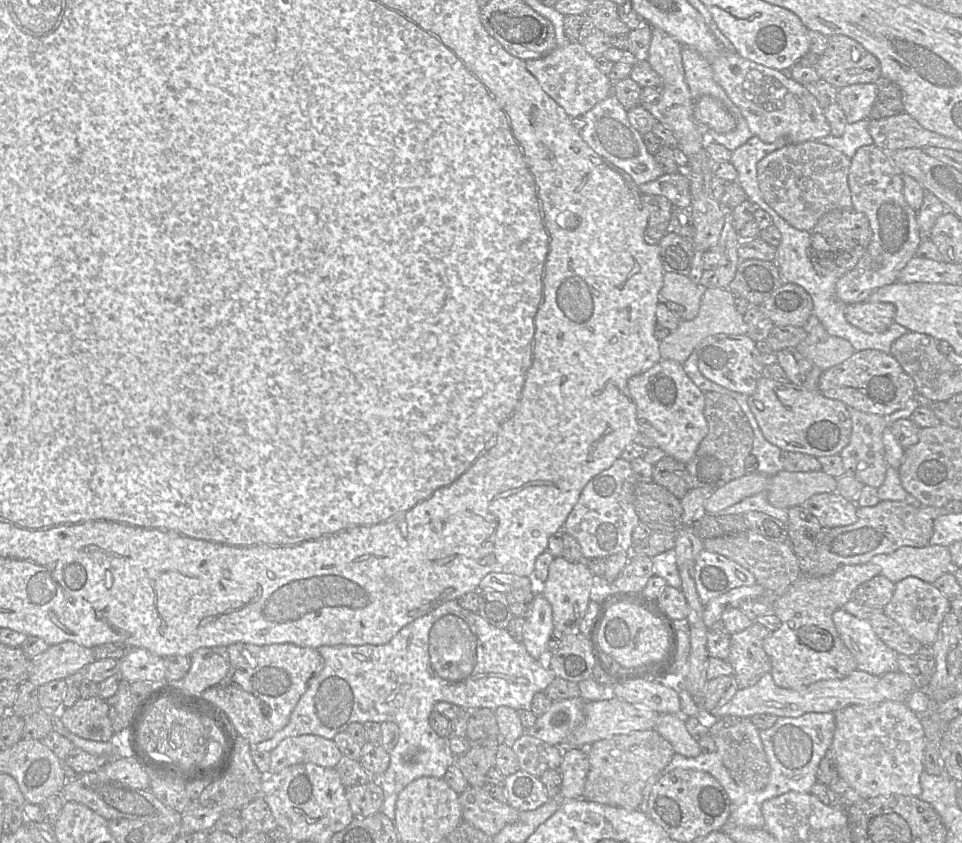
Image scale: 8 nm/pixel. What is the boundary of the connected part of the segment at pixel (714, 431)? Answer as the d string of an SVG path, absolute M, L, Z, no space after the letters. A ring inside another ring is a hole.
M704 393L704 415L708 433L701 441L694 457L686 464L687 484L690 490L706 488L716 490L746 474L745 459L751 454L754 434L738 402L723 393Z

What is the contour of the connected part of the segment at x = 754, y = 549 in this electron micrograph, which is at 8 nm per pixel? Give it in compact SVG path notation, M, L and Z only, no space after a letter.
M747 529L744 532L703 540L704 549L718 553L740 564L749 570L756 579L756 584L765 588L765 596L758 599L747 599L740 603L739 608L753 622L760 616L772 612L774 601L801 576L799 558L789 542L775 542Z

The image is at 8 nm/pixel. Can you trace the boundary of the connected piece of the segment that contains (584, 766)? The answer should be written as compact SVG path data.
M563 749L562 763L559 767L562 777L560 800L583 797L589 769L590 763L586 749Z

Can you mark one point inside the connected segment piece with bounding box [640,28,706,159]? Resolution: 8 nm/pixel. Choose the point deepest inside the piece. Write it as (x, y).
(674, 110)

